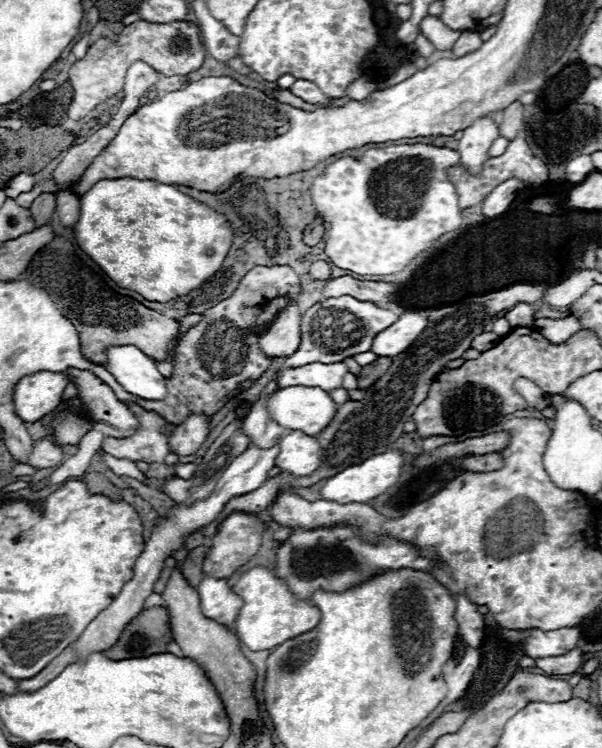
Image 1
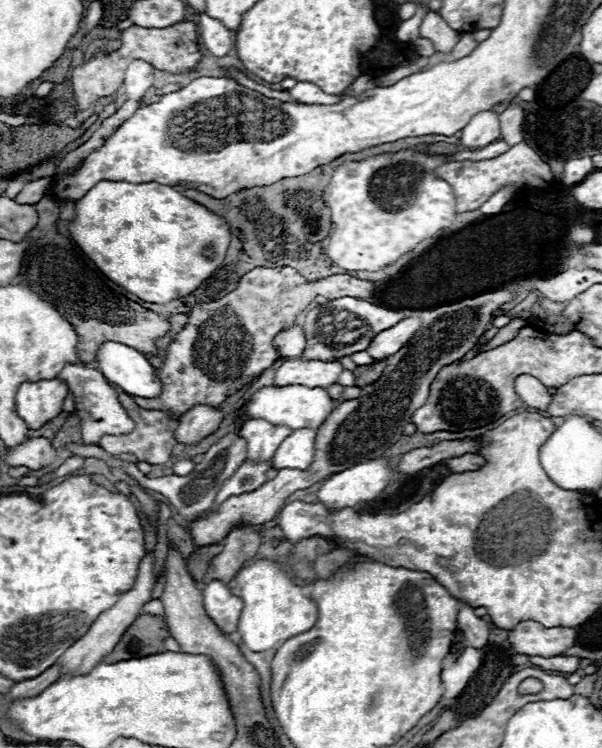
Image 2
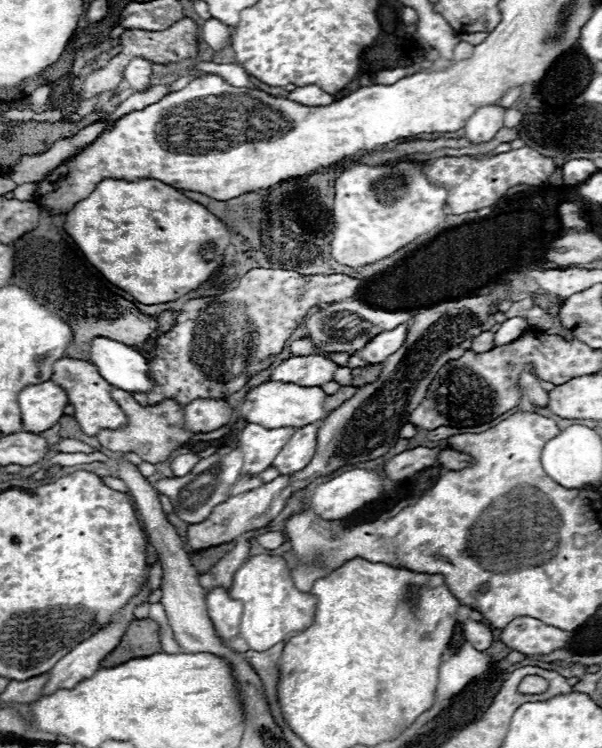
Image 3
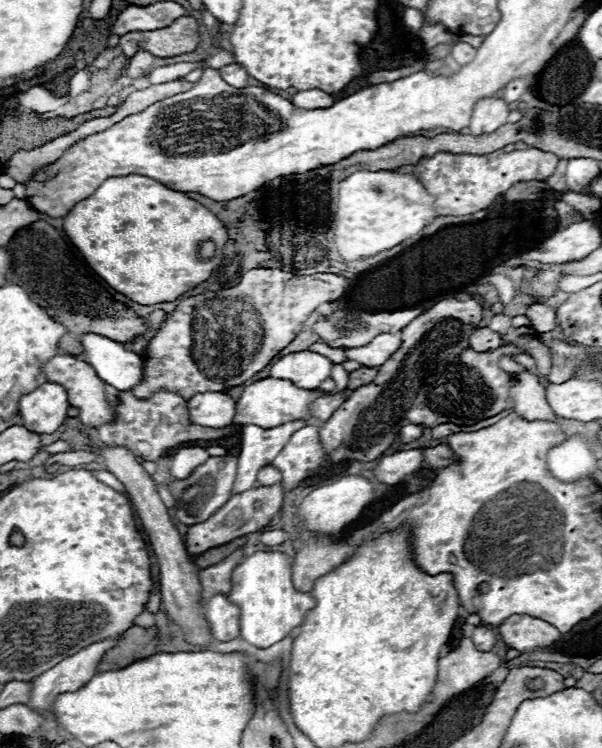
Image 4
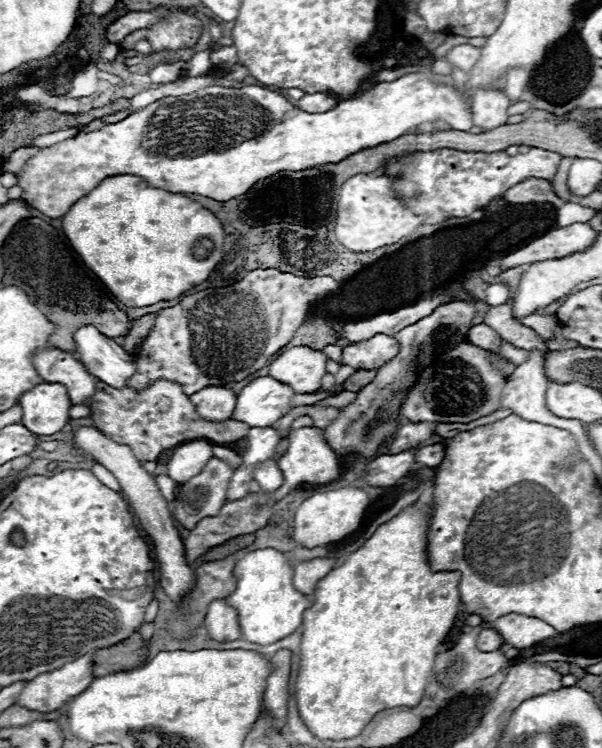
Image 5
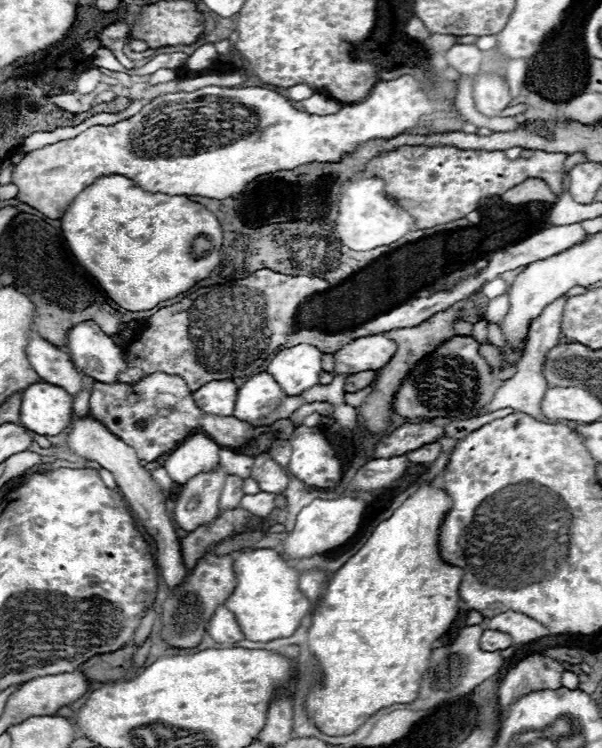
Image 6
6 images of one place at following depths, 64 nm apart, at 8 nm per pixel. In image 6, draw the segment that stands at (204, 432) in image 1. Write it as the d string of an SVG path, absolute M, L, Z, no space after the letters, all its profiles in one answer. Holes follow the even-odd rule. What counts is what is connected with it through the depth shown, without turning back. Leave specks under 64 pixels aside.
M232 378L212 380L194 392L196 404L204 408L204 412L212 412L218 416L232 416L236 402L236 384Z

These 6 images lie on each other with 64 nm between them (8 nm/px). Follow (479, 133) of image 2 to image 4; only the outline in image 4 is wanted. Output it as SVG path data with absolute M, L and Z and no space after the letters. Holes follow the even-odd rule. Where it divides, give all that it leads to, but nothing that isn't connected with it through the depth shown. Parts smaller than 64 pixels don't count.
M494 96L494 98L480 98L474 106L472 118L470 118L470 134L480 136L494 132L496 128L506 124L510 106L504 102L504 98Z

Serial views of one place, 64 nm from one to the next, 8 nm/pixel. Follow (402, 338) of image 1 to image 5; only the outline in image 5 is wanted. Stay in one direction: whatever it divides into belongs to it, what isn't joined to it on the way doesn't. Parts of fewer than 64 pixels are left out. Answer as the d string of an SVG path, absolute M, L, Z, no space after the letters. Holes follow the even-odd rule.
M376 334L370 340L342 348L340 364L360 368L380 368L398 352L398 342L388 334Z

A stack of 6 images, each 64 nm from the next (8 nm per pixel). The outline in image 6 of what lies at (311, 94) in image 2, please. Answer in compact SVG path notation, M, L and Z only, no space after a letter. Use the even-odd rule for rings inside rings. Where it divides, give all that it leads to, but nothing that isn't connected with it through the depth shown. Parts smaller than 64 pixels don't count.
M312 94L310 98L302 100L302 110L308 114L318 114L318 116L336 114L340 108L342 108L342 102L324 94Z

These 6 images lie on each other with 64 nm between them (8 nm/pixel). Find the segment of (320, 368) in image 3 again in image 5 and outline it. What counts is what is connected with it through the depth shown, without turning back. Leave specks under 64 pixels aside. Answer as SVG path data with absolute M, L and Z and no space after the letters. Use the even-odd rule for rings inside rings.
M294 346L284 350L270 362L270 376L288 384L296 394L314 392L326 374L326 354L308 346Z

